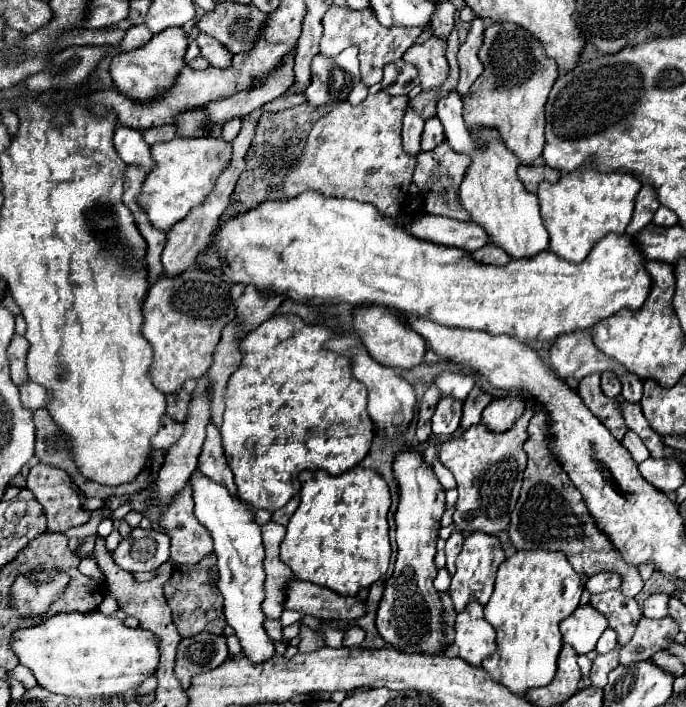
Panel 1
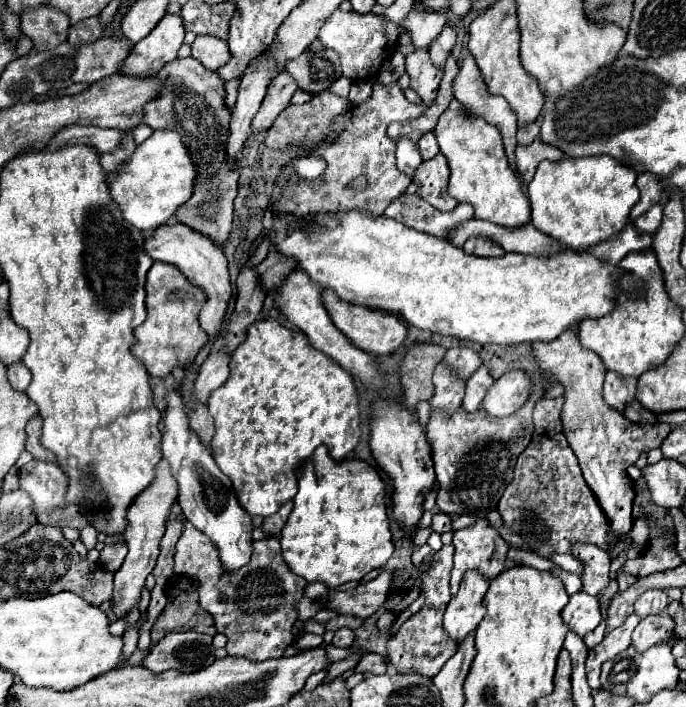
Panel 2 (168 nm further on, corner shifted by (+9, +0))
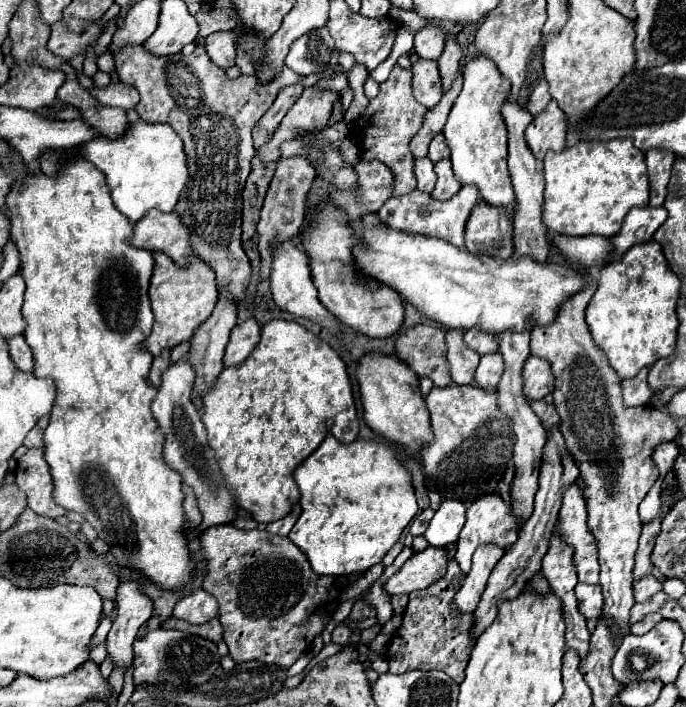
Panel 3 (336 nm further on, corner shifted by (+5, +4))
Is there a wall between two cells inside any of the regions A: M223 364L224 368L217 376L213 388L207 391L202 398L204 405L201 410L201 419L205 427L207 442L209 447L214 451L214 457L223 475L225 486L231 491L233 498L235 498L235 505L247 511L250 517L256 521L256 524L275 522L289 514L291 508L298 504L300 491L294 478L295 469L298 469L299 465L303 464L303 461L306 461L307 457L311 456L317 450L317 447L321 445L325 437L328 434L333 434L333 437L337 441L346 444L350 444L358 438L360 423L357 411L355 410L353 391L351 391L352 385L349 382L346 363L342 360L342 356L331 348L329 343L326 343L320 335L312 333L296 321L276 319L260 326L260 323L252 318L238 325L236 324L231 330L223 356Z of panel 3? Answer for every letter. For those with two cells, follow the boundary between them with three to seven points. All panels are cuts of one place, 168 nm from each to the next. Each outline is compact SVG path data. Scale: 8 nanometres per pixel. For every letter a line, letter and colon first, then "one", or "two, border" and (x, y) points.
A: two, border (261, 326), (259, 340), (250, 353), (239, 364), (224, 367)

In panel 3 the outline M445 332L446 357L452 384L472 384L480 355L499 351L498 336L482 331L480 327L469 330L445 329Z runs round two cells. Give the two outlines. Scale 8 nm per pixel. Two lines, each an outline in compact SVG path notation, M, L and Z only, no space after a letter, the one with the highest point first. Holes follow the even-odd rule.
M480 327L465 330L464 340L466 345L470 346L470 349L474 349L479 355L499 351L498 336L482 331Z
M445 329L444 342L446 344L446 357L452 384L467 385L474 382L474 375L480 363L480 355L464 340L465 330Z

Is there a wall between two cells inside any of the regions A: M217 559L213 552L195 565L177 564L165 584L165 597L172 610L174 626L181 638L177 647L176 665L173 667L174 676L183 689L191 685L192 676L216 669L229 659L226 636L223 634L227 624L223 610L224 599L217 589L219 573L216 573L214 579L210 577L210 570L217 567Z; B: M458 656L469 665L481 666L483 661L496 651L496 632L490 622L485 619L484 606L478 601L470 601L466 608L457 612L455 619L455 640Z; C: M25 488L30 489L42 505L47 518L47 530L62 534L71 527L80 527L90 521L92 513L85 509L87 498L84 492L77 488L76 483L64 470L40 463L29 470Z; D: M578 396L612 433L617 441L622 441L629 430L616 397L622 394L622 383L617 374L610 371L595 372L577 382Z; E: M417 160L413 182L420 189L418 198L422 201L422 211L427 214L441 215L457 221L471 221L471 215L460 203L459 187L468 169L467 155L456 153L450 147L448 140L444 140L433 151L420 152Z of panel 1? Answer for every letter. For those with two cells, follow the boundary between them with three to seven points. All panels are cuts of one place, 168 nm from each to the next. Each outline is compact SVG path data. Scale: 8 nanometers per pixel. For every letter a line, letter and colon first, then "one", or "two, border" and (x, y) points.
A: two, border (223, 634), (201, 631), (192, 636), (181, 638)
B: one
C: one
D: two, border (601, 373), (600, 387), (602, 393), (605, 396), (614, 398)
E: one

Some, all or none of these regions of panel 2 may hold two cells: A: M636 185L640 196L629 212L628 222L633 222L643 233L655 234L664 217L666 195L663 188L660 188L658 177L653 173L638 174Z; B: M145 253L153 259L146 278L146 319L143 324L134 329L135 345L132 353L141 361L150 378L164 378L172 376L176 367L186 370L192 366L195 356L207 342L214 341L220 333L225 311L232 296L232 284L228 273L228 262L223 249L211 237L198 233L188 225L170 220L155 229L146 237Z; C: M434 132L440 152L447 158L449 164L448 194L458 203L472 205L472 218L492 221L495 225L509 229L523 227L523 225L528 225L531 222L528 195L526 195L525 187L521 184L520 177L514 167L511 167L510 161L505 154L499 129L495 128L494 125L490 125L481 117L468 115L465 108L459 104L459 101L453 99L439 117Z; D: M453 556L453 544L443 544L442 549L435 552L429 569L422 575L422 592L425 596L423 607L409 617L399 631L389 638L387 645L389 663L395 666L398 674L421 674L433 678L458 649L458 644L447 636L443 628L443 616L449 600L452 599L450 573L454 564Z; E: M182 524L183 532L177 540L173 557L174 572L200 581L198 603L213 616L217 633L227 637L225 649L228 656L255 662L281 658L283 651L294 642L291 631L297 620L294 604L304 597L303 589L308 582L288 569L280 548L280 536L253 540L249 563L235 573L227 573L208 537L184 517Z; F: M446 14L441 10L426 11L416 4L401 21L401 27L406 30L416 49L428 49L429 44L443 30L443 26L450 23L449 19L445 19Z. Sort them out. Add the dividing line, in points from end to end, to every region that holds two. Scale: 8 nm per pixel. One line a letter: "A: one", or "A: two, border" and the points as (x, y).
A: two, border (663, 203), (657, 202), (653, 204), (633, 222)
B: two, border (154, 262), (158, 260), (172, 263), (204, 292), (205, 299), (197, 318), (210, 340)
C: one
D: one
E: one
F: one

